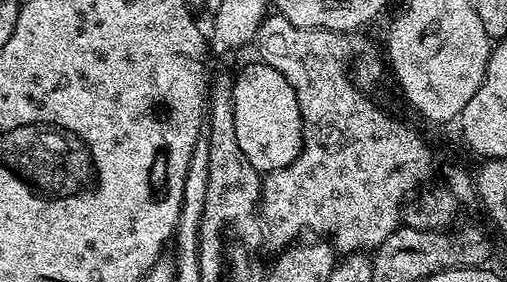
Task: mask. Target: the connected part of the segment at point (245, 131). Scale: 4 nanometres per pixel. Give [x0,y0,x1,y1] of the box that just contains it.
[234,63,302,174]

